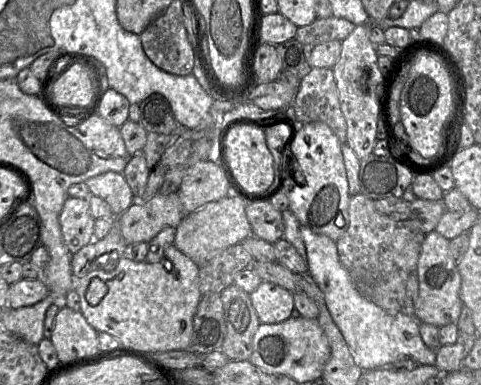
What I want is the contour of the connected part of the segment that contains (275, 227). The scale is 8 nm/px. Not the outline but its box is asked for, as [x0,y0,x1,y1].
[246,202,285,244]

